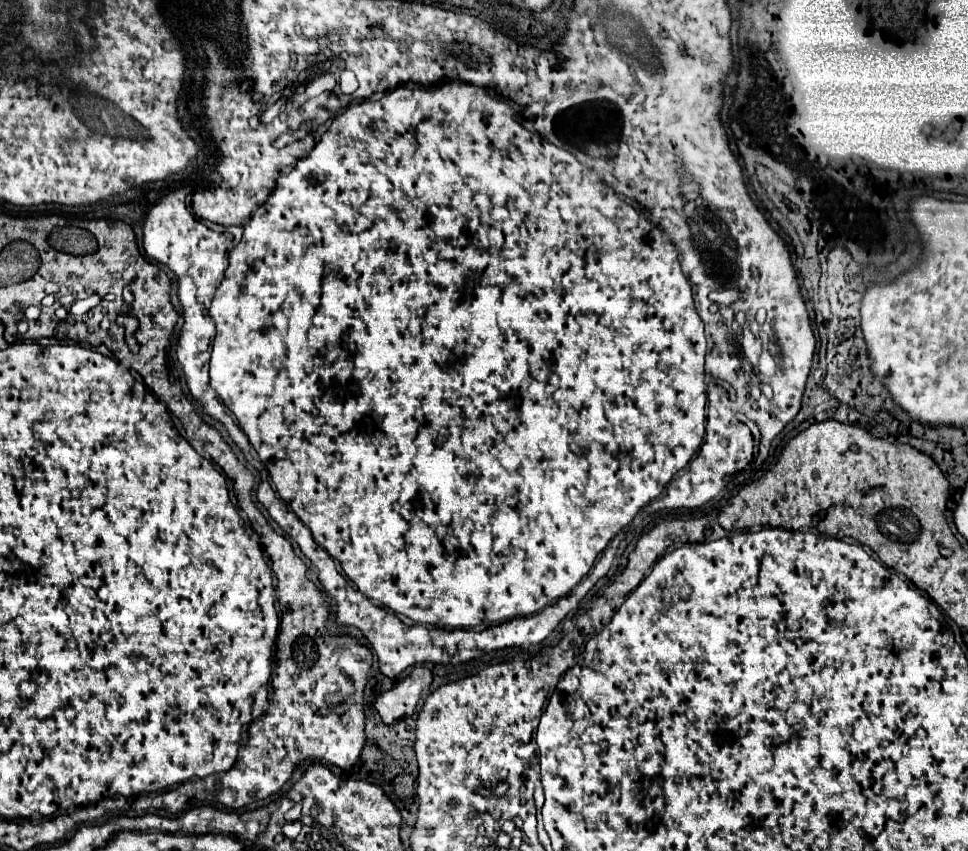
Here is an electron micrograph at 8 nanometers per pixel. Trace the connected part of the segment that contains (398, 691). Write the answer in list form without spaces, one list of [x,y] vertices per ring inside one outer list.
[[[416,666],[394,688],[380,694],[378,700],[374,702],[374,708],[382,716],[384,724],[394,724],[406,716],[412,716],[422,690],[430,684],[432,684],[432,672],[424,666]]]

